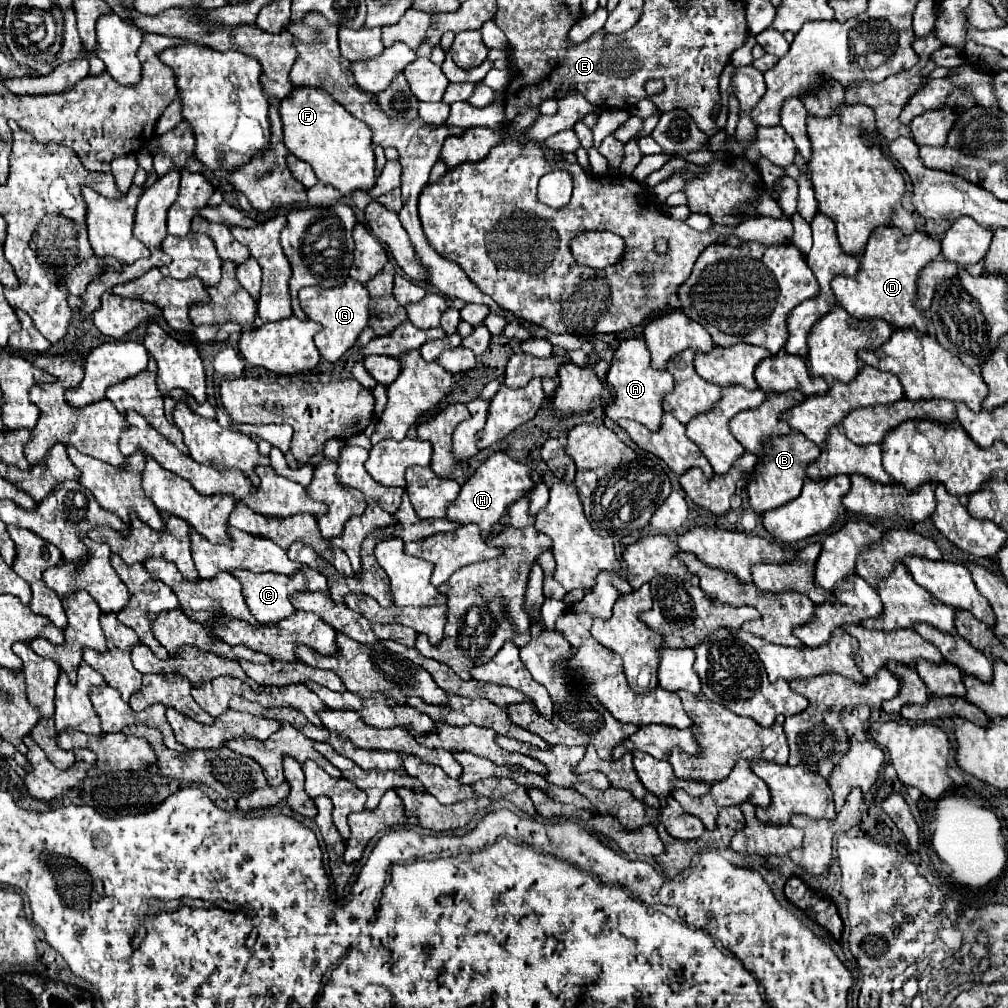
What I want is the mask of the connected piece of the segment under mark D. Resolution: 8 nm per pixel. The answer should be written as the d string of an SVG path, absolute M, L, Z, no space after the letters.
M883 225L881 229L873 231L873 237L869 237L857 275L855 277L847 277L847 275L833 277L831 289L839 305L855 319L883 317L895 329L915 327L917 331L925 333L927 331L925 317L921 311L915 309L917 275L939 253L941 253L941 245L937 239L921 231L913 231L907 235L895 225Z

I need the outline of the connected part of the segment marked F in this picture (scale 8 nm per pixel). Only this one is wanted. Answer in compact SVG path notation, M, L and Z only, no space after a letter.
M295 87L279 105L285 131L285 147L301 161L307 161L317 179L333 185L343 195L351 191L369 191L375 185L375 157L369 127L347 113L329 93L313 87Z

